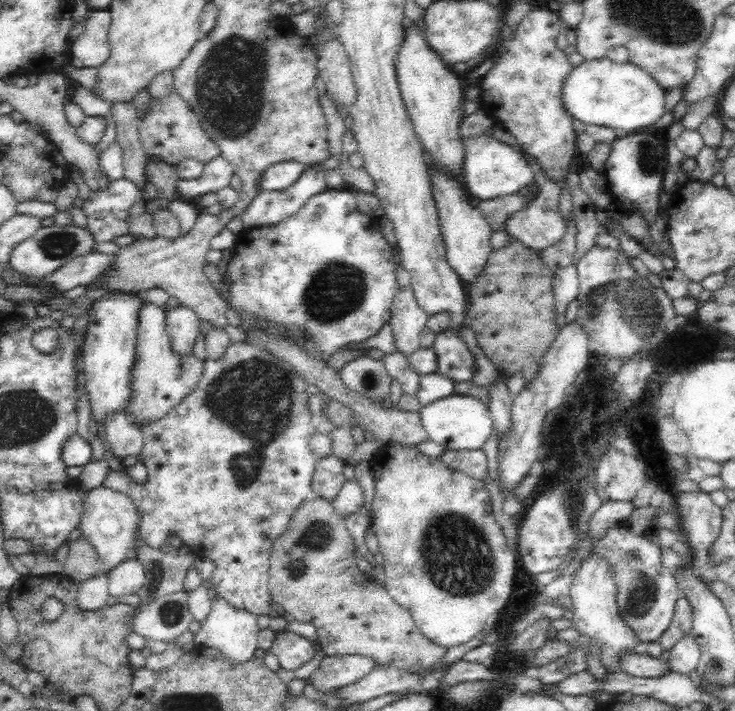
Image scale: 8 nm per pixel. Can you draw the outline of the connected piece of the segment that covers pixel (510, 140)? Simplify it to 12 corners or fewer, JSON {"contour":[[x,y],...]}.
{"contour":[[500,124],[492,137],[525,156],[537,195],[508,215],[503,230],[540,252],[566,232],[558,212],[561,183]]}

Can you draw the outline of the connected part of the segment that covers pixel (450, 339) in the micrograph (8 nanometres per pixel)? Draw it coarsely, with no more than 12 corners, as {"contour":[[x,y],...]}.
{"contour":[[455,328],[437,334],[437,374],[472,381],[477,363]]}

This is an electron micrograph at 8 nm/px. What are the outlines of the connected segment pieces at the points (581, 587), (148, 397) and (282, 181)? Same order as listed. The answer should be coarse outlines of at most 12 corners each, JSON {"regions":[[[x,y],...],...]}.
{"regions":[[[584,557],[570,591],[576,630],[608,673],[645,645],[620,615],[605,560]],[[164,308],[138,310],[133,396],[140,426],[164,416],[202,378],[172,353]],[[295,160],[271,164],[256,180],[257,192],[292,186],[312,164]]]}

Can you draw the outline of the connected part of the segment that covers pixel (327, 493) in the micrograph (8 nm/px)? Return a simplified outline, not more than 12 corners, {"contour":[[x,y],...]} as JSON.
{"contour":[[336,456],[317,460],[313,497],[332,501],[347,481]]}

